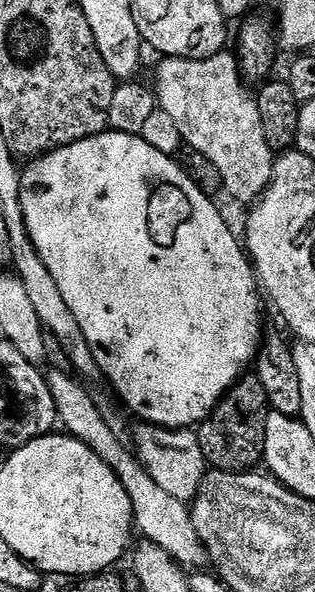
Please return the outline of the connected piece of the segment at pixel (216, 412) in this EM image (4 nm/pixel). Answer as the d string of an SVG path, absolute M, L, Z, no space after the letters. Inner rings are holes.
M255 376L241 377L220 399L211 414L199 423L198 433L202 444L202 456L213 470L248 472L264 453L264 425L270 411L266 392Z

